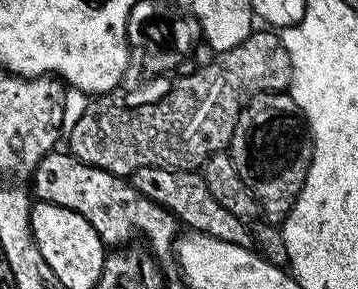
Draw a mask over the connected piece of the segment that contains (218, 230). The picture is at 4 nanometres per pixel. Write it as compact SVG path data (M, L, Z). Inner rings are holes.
M139 168L133 175L131 181L134 188L147 200L157 202L165 210L170 210L176 216L178 223L185 222L196 233L210 234L215 236L215 240L224 242L244 243L247 238L247 226L244 221L235 216L207 188L204 177L200 173L192 170L160 170L159 168Z

